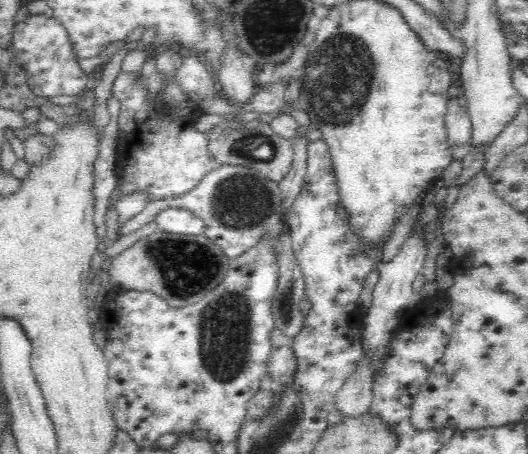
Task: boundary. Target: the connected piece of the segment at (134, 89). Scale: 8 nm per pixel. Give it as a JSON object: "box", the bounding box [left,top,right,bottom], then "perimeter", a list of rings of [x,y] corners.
{"box":[112,71,216,202],"perimeter":[[[120,71],[112,88],[112,95],[120,102],[118,112],[118,137],[117,144],[121,151],[121,157],[115,168],[117,176],[116,191],[120,196],[132,194],[132,192],[144,192],[147,202],[165,199],[171,196],[184,194],[192,190],[200,182],[200,179],[216,166],[214,159],[208,152],[208,138],[206,133],[198,130],[194,121],[186,122],[186,116],[172,116],[169,107],[158,102],[157,96],[152,96],[145,82],[141,82],[138,72]]]}

